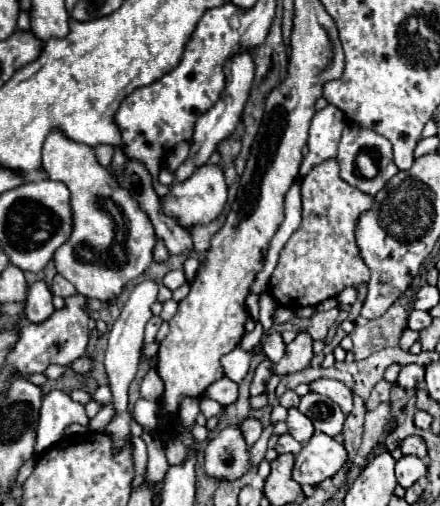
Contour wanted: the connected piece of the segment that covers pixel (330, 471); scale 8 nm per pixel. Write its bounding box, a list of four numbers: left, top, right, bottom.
[293,432,347,486]

